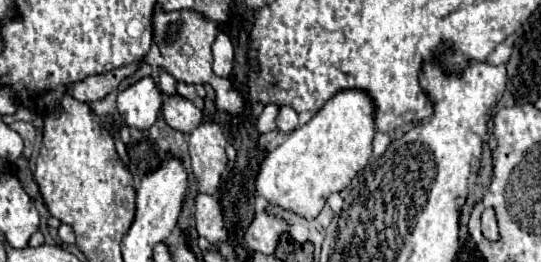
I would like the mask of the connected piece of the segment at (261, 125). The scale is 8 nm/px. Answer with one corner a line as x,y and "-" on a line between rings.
268,104
268,106
264,108
264,112
260,114
258,124
256,124
256,128
258,128
258,132
260,132
260,134
264,134
264,132
272,132
272,130
276,128
276,124
274,124
276,114
278,114
278,106

